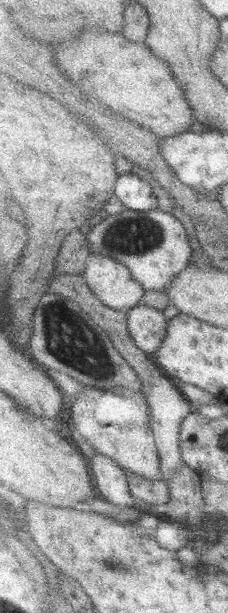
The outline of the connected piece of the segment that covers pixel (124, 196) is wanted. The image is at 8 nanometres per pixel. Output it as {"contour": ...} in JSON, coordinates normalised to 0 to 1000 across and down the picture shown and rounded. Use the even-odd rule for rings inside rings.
{"contour":[[[539,282],[526,287],[509,320],[548,339],[618,346],[697,341],[706,333],[662,294],[583,282]]]}

